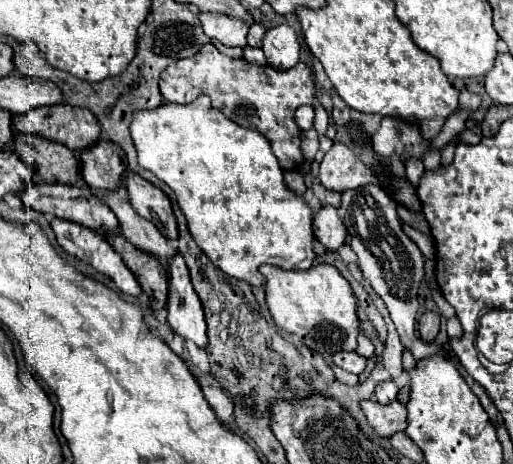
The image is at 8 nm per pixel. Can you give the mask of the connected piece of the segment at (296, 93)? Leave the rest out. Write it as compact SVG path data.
M214 44L202 46L192 58L182 58L170 64L160 76L160 92L166 102L192 102L200 94L210 96L212 106L220 110L232 122L262 132L272 146L282 170L296 170L304 162L300 150L300 128L294 122L294 112L302 104L314 104L318 100L312 72L306 64L298 64L290 70L274 70L272 66L254 66L244 60L236 60L218 52Z

